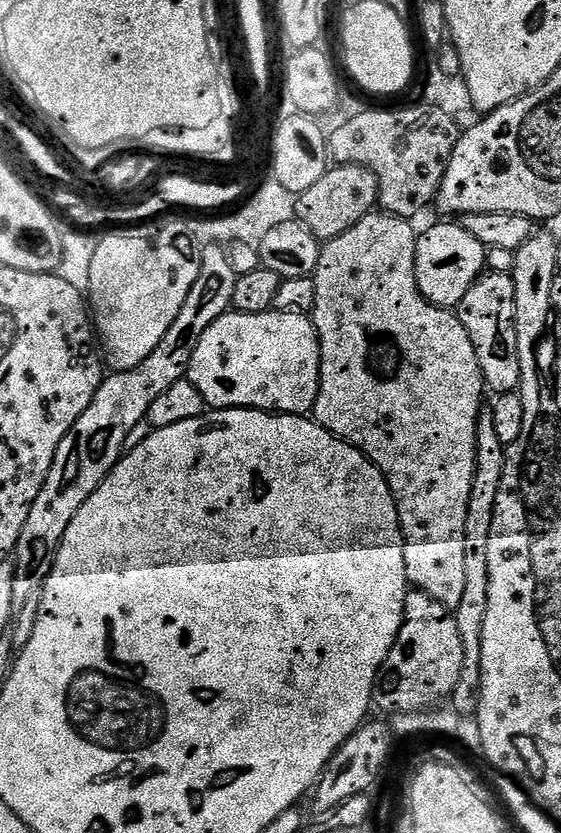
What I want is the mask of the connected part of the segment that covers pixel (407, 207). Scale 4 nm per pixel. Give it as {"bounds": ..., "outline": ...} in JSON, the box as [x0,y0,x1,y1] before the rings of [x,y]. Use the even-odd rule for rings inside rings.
{"bounds":[327,103,460,218],"outline":[[[421,103],[418,108],[396,108],[393,112],[360,112],[329,131],[327,140],[337,165],[357,164],[375,174],[380,184],[378,204],[387,215],[413,218],[435,201],[460,134],[454,116]]]}

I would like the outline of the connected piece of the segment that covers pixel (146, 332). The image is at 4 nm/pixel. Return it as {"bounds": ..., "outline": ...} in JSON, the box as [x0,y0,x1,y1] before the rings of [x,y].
{"bounds":[87,220,200,372],"outline":[[[172,220],[161,226],[157,232],[143,236],[140,230],[112,230],[105,240],[101,239],[94,250],[94,262],[90,265],[90,286],[87,295],[90,297],[90,315],[94,321],[94,331],[102,345],[106,364],[112,372],[134,370],[150,354],[154,346],[166,338],[166,330],[174,326],[182,302],[194,286],[200,268],[198,248],[192,245],[192,232],[180,220]]]}

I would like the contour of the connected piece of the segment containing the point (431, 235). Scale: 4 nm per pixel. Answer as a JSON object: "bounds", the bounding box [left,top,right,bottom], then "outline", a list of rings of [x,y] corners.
{"bounds":[416,222,486,309],"outline":[[[440,222],[433,228],[419,233],[416,241],[416,281],[420,292],[431,304],[437,304],[440,308],[455,309],[466,298],[466,290],[474,286],[474,282],[480,279],[486,268],[486,249],[474,234],[467,232],[460,222]]]}

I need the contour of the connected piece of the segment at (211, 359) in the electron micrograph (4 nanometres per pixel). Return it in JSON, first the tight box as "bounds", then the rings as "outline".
{"bounds":[186,310,320,416],"outline":[[[229,310],[212,323],[206,334],[202,334],[202,342],[198,342],[198,350],[194,350],[186,378],[212,410],[257,408],[282,416],[308,416],[316,407],[320,385],[320,339],[316,327],[302,313],[273,310],[262,314],[242,314]]]}

